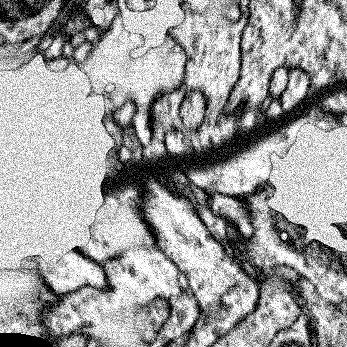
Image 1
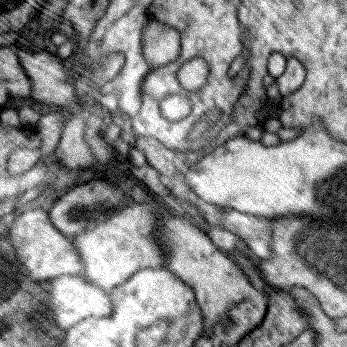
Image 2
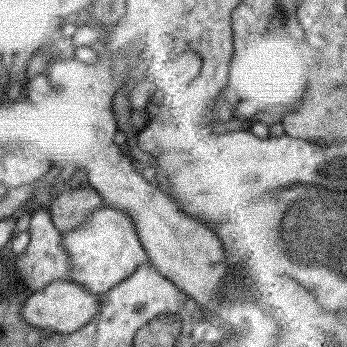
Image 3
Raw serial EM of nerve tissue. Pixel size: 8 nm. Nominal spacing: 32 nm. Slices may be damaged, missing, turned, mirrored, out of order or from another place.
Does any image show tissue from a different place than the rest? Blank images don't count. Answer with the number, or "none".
none

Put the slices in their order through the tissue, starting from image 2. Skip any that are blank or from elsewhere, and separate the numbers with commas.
2, 1, 3

